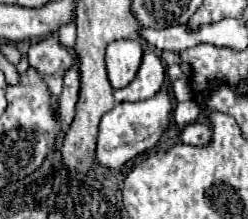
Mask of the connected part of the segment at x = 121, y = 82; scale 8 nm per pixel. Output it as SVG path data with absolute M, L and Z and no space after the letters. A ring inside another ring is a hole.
M133 39L113 41L107 47L105 61L107 61L107 73L113 89L127 87L133 81L141 65L141 57L143 57L143 47L139 41Z

